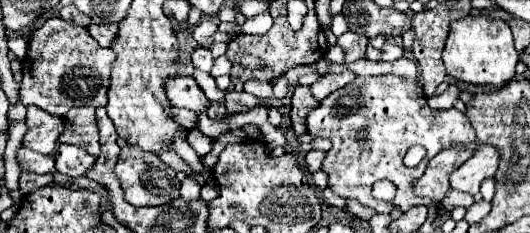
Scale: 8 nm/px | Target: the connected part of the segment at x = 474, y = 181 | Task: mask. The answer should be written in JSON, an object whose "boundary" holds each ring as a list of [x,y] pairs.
{"boundary":[[[483,144],[477,148],[477,152],[473,154],[471,160],[467,160],[465,164],[461,164],[449,178],[451,188],[461,190],[461,192],[469,192],[475,194],[479,192],[479,186],[485,178],[495,176],[497,172],[497,164],[499,164],[499,156],[497,156],[497,148]]]}

